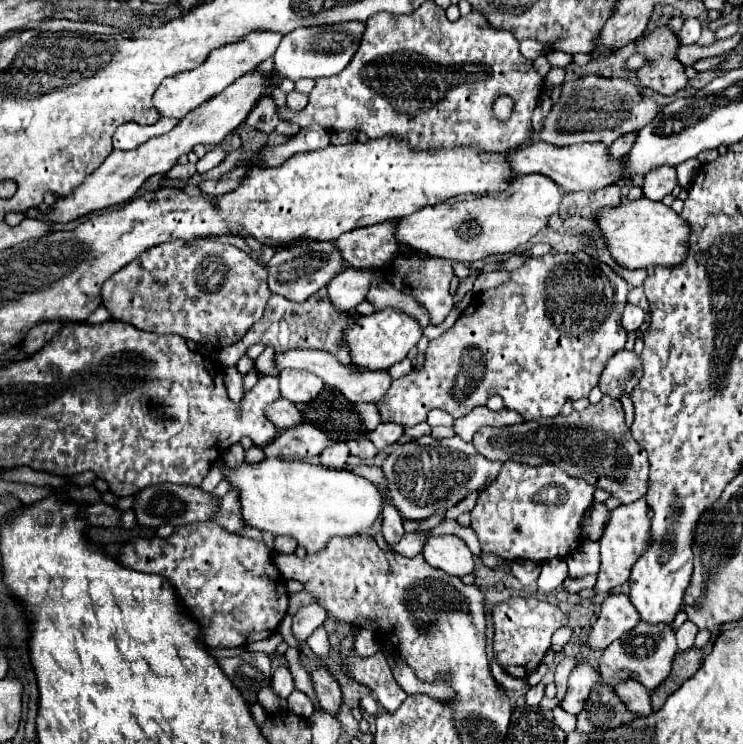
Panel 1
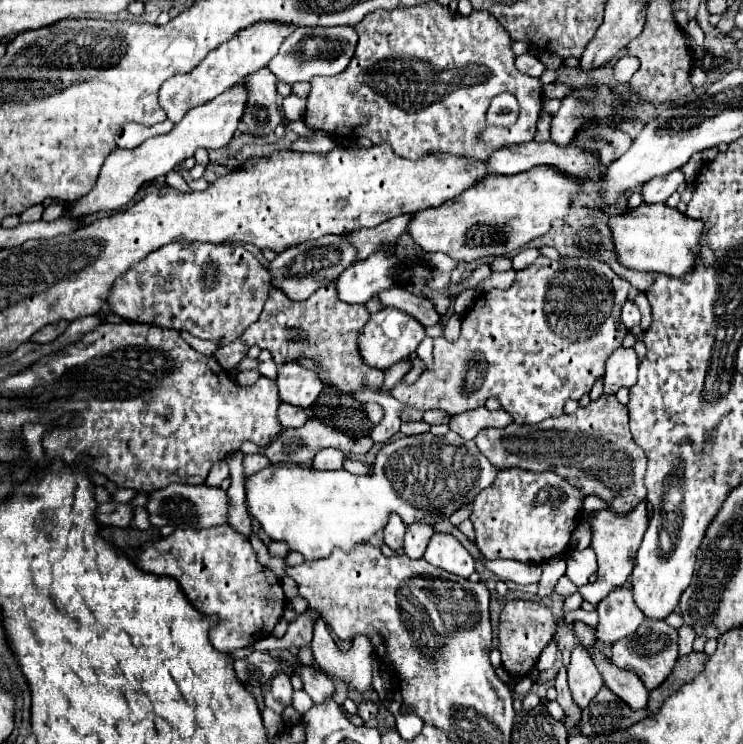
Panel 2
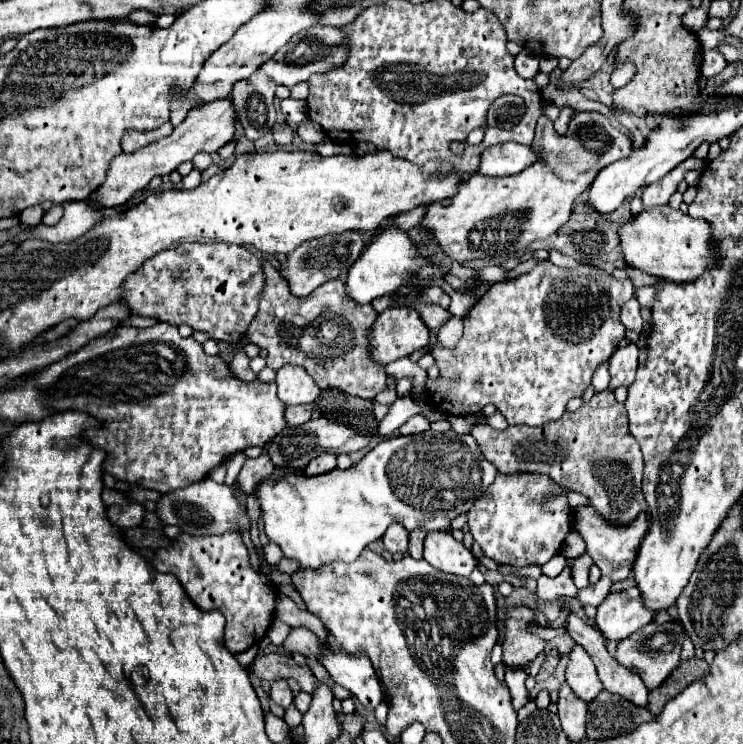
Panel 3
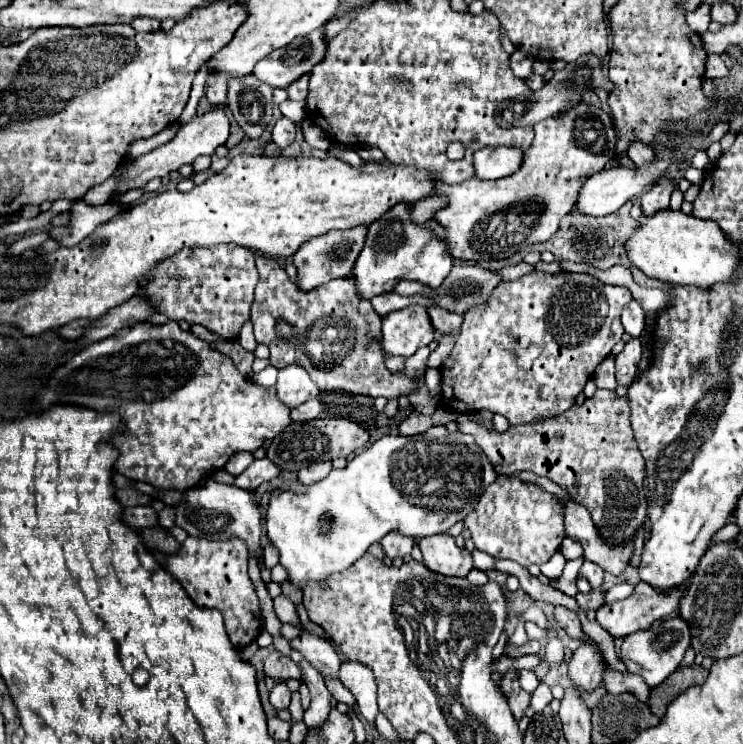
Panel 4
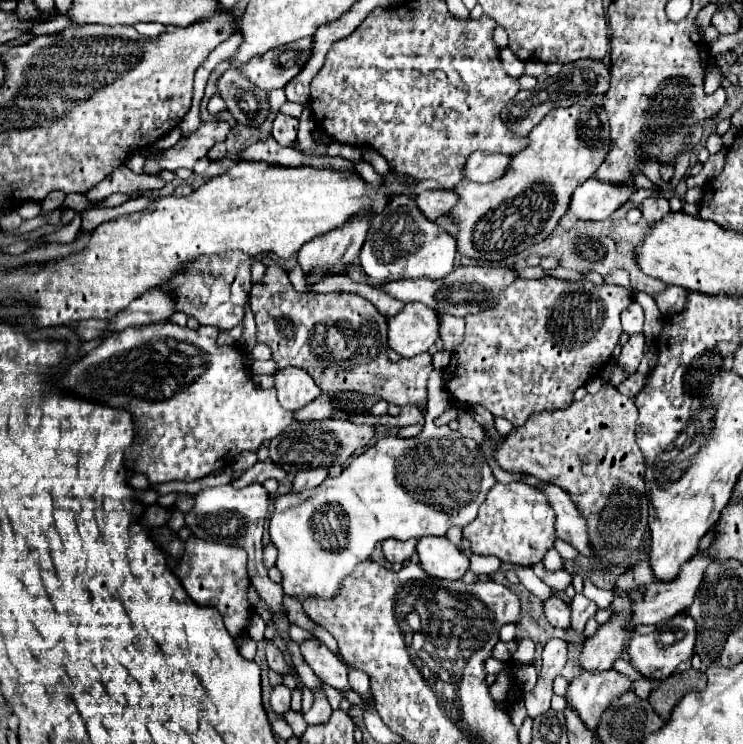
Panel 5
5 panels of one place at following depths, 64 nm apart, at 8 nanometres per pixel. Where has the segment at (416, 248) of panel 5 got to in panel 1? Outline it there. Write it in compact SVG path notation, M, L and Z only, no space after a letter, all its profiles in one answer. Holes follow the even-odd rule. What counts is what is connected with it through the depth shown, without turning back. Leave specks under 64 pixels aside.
M352 266L334 276L334 280L328 284L328 296L334 308L340 312L352 312L362 300L366 300L374 274L380 278L384 276L380 270L360 270Z

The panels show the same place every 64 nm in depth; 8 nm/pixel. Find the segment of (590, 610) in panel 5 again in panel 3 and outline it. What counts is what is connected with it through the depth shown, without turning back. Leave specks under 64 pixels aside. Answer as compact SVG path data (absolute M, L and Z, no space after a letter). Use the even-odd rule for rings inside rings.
M580 506L580 508L576 508L574 530L580 532L580 536L586 540L588 554L594 558L594 562L600 568L600 574L602 574L600 580L594 586L586 586L586 588L578 590L578 600L582 604L598 606L610 594L610 588L612 588L614 582L626 580L630 576L632 564L636 560L638 546L640 546L646 530L648 530L648 518L646 518L646 512L640 512L638 520L634 520L634 524L628 524L628 526L606 524L606 520L602 520L602 516L598 516L598 512L594 512L592 506Z

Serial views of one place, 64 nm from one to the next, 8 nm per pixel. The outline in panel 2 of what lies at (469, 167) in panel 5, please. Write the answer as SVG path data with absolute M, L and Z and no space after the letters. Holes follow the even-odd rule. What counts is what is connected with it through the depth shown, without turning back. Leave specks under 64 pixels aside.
M526 142L526 144L518 144L518 146L508 146L508 148L500 148L496 150L490 158L488 158L488 166L498 172L498 174L520 174L526 172L534 166L550 166L556 168L558 172L562 172L564 176L574 178L578 184L586 184L586 182L600 182L604 176L604 166L598 162L598 152L592 152L588 148L578 148L576 144L570 146L558 146L554 142Z

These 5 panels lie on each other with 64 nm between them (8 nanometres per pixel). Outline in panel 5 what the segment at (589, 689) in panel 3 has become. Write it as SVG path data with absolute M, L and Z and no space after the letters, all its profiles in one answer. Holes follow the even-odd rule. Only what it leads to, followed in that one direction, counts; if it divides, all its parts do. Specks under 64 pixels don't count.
M616 618L600 626L600 630L584 642L582 652L578 656L578 666L586 672L610 670L614 658L620 656L620 650L624 650L626 640L632 636L630 632L622 630L622 626L624 620L616 620Z

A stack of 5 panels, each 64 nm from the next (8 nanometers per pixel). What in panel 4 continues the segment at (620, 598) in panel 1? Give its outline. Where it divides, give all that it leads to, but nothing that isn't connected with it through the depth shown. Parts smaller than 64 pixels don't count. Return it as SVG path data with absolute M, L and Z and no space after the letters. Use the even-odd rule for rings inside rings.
M640 582L636 584L634 592L624 598L624 600L616 600L616 602L610 602L610 604L602 604L596 612L598 616L598 624L612 636L612 638L624 638L632 632L638 632L638 630L644 630L644 628L650 628L654 620L658 618L664 618L666 614L672 614L674 610L678 610L678 604L680 604L680 598L684 594L684 588L678 588L674 592L656 592L656 588L650 588L648 584Z

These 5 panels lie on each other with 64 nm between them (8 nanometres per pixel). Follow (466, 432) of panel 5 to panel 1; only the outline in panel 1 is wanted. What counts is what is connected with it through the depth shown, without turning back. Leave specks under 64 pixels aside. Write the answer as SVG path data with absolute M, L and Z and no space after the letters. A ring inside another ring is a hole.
M604 396L598 404L590 404L582 412L572 412L570 416L554 416L554 418L546 418L546 420L534 420L534 422L524 422L524 424L504 426L504 428L484 426L474 434L472 444L474 444L476 452L488 460L498 460L498 462L514 460L514 462L522 462L522 464L530 464L530 466L556 464L570 476L580 476L594 488L602 488L608 494L612 494L614 498L620 498L622 504L630 504L630 502L646 496L648 470L650 470L648 456L646 456L646 452L642 452L642 446L630 436L630 430L624 424L624 410L622 410L620 400L614 400L608 396Z

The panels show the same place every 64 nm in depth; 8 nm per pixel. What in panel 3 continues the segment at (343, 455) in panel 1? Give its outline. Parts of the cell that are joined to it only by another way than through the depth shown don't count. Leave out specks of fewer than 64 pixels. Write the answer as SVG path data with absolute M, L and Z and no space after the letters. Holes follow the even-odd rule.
M322 452L320 456L316 456L314 460L310 460L308 468L304 470L306 476L316 476L316 474L324 474L336 468L336 454L330 452Z

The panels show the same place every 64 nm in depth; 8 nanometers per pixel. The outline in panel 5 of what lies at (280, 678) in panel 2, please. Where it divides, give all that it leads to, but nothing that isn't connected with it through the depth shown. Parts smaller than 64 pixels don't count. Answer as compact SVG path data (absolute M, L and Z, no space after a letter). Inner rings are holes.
M284 684L276 686L276 688L272 690L270 704L272 704L272 708L274 708L276 714L288 712L288 710L290 710L290 690L288 690Z

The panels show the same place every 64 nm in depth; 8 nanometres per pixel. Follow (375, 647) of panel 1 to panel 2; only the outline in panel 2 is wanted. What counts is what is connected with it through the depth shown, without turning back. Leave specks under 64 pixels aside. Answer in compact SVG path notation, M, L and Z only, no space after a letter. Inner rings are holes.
M316 620L314 638L312 638L312 654L324 672L336 676L342 682L350 682L352 688L360 694L372 692L374 650L370 648L368 636L356 636L350 652L340 652L326 624L322 620Z

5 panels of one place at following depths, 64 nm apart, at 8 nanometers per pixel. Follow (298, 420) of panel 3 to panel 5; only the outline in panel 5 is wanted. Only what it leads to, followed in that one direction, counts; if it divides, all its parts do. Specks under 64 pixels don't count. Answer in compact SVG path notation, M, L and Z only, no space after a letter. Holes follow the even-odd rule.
M320 394L316 400L294 412L294 418L300 422L310 422L310 420L330 418L332 414L334 414L334 402L326 394Z

